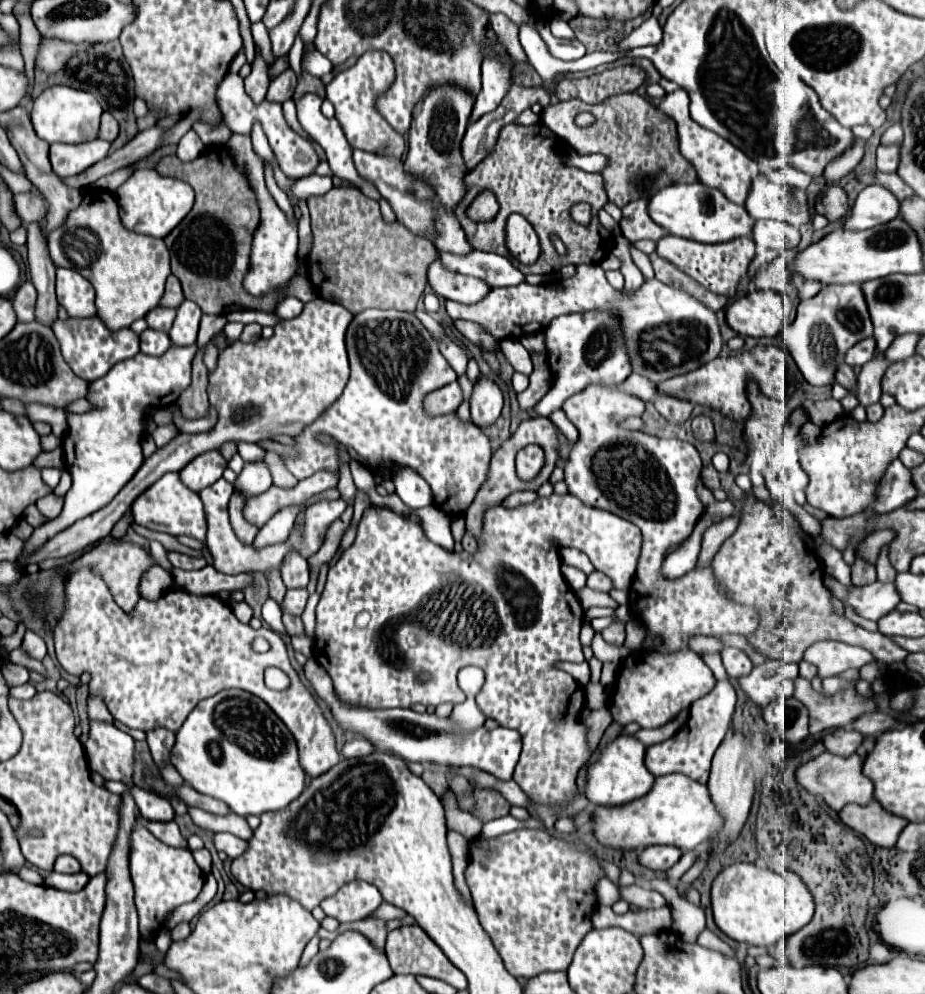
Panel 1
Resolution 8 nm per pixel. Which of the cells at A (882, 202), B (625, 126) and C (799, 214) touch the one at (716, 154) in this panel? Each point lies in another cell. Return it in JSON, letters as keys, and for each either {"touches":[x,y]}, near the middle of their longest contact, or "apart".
{"A":"apart","B":{"touches":[677,141]},"C":{"touches":[749,188]}}

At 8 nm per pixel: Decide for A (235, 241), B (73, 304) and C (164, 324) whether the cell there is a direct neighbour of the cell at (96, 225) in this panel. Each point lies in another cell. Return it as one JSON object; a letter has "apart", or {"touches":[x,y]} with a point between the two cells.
{"A":{"touches":[169,255]},"B":{"touches":[86,280]},"C":{"touches":[151,310]}}

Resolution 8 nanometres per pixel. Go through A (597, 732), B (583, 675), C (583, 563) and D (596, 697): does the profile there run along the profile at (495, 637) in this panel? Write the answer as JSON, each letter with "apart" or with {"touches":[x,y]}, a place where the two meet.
{"A":{"touches":[585,736]},"B":{"touches":[567,672]},"C":{"touches":[582,552]},"D":{"touches":[584,696]}}

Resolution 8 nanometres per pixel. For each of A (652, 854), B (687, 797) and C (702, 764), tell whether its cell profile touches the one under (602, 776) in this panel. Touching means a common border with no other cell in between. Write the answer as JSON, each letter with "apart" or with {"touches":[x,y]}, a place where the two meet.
{"A":"apart","B":{"touches":[626,802]},"C":{"touches":[646,766]}}

